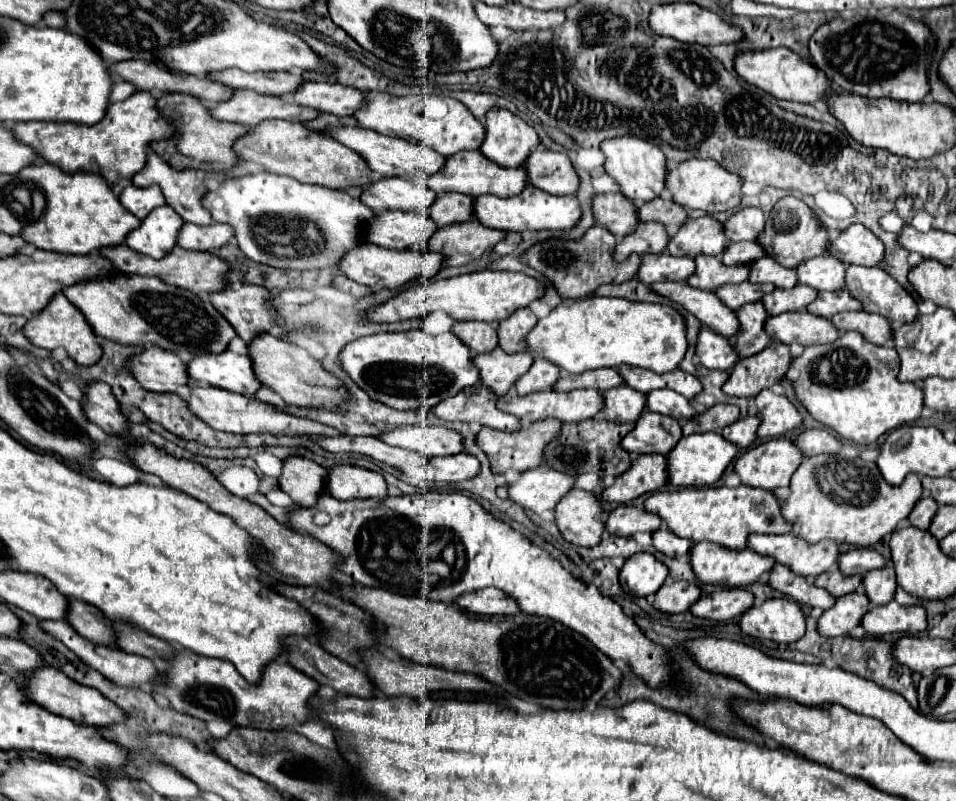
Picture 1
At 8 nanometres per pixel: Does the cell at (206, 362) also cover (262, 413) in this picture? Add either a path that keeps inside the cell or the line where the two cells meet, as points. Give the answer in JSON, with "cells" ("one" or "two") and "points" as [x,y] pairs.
{"cells":"two","points":[[211,386],[222,387],[227,391],[232,391],[241,395],[246,395],[250,398],[255,397]]}

